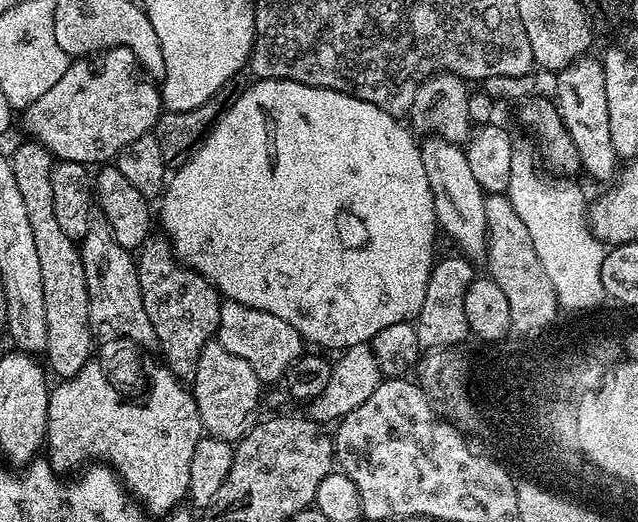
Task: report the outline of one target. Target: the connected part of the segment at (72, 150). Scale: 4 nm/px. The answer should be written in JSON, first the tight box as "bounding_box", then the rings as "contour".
{"bounding_box":[22,46,163,163],"contour":[[[118,46],[106,51],[102,58],[103,67],[99,71],[90,66],[90,61],[72,61],[65,76],[22,111],[23,126],[31,133],[28,135],[58,161],[110,163],[118,159],[125,144],[152,133],[159,121],[163,110],[160,87],[141,72],[133,52]]]}

